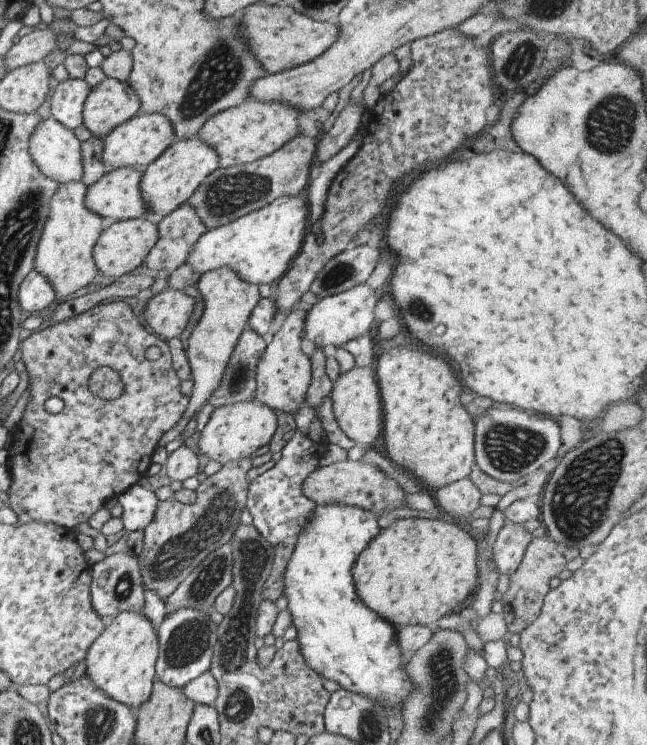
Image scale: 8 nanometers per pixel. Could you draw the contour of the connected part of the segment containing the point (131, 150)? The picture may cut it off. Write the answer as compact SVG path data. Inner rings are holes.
M137 114L117 126L110 134L106 134L102 144L102 162L106 170L117 168L136 168L138 172L156 160L176 140L174 126L164 114Z

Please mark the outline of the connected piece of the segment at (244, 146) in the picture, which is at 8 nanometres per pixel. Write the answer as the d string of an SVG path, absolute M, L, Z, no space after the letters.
M247 98L242 104L214 114L198 130L198 138L212 146L218 154L218 168L228 168L254 162L268 156L298 136L300 112L288 102L260 102Z

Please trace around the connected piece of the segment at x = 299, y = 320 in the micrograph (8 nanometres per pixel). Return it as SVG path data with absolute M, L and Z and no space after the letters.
M299 310L286 316L280 330L274 334L273 340L266 346L258 362L255 399L277 414L283 412L297 415L300 404L304 404L304 400L307 399L308 388L312 382L310 358L302 349L302 344L305 343L302 328L304 328L306 314L307 311Z

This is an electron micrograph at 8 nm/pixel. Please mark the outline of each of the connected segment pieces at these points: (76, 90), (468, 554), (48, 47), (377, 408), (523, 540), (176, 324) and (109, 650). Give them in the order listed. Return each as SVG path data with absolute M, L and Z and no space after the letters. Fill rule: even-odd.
M67 79L59 82L51 97L51 116L68 130L81 127L83 125L82 104L86 102L91 87L84 79Z
M409 517L394 521L368 542L352 566L356 594L364 606L378 612L394 626L435 626L442 617L456 613L478 589L478 540L466 525L454 520Z
M55 25L48 28L38 28L32 30L14 43L13 46L2 56L4 58L4 68L7 71L14 70L21 66L37 63L46 58L58 44L59 32Z
M354 365L350 370L340 374L333 383L331 394L332 408L335 419L348 438L354 440L356 445L366 448L372 447L382 432L382 402L380 402L380 389L372 367Z
M503 524L493 546L493 562L500 574L509 578L520 568L522 559L533 538L523 524Z
M168 287L147 302L144 326L153 335L163 336L164 340L176 338L184 332L194 306L196 302L192 296Z
M120 612L107 621L102 634L90 645L85 656L88 676L106 696L126 704L130 710L138 710L149 698L156 676L159 656L159 634L144 614Z

